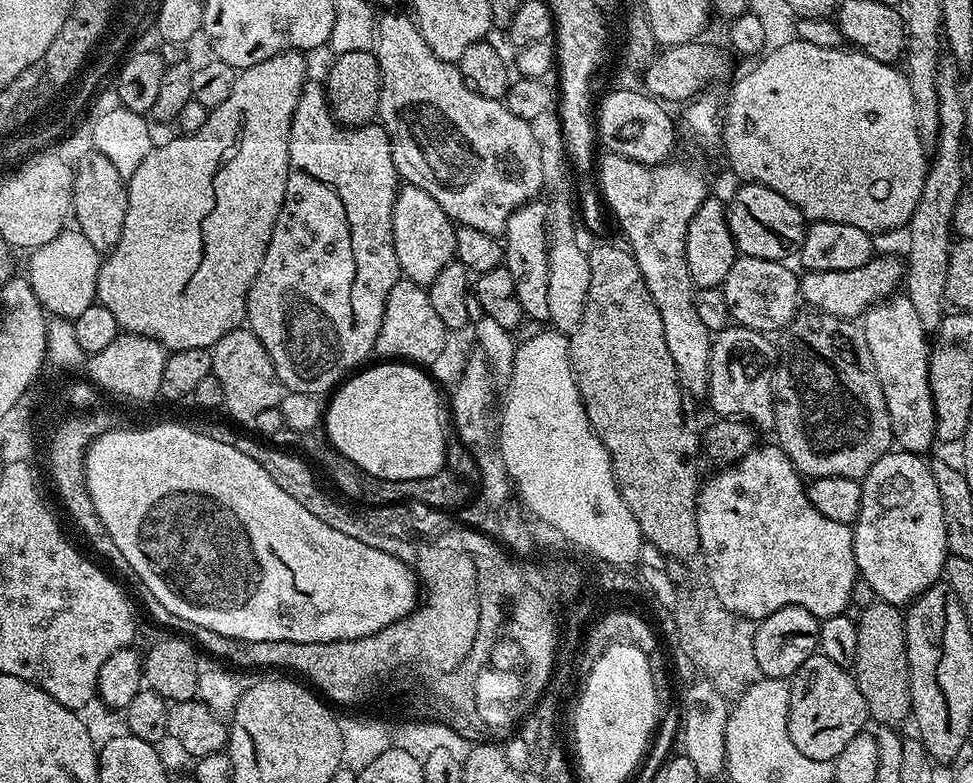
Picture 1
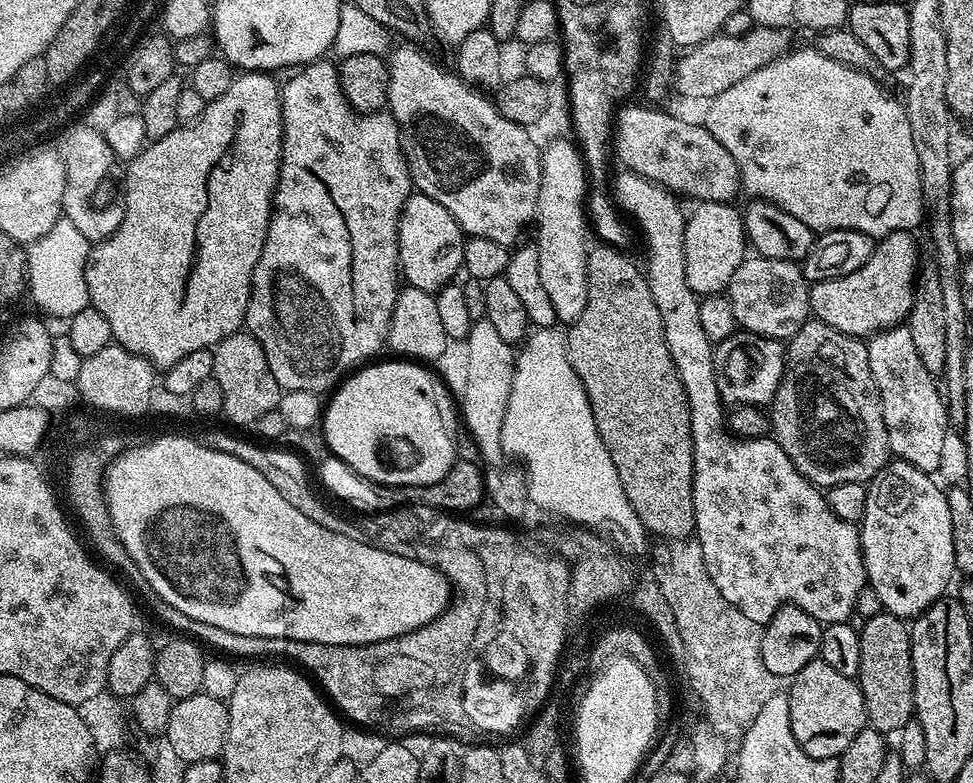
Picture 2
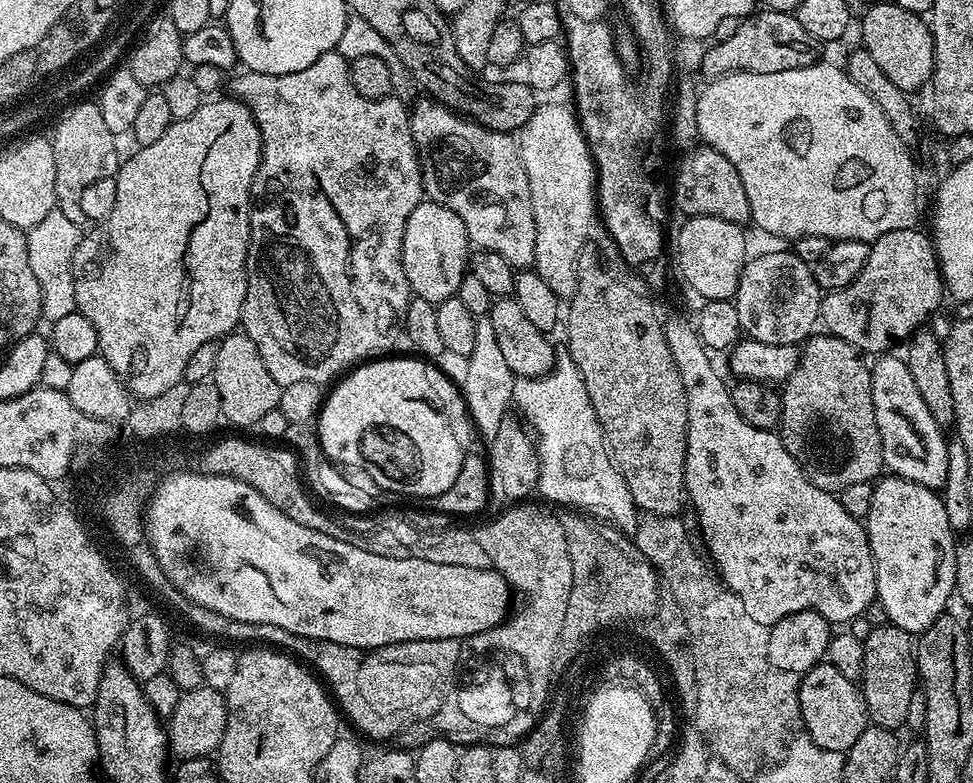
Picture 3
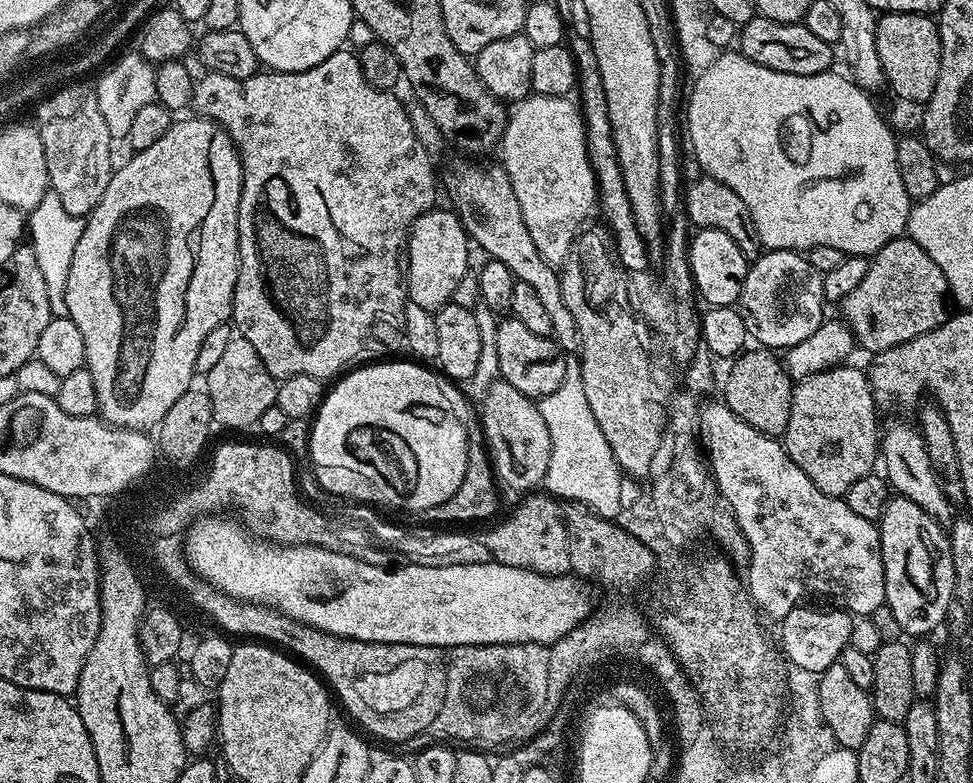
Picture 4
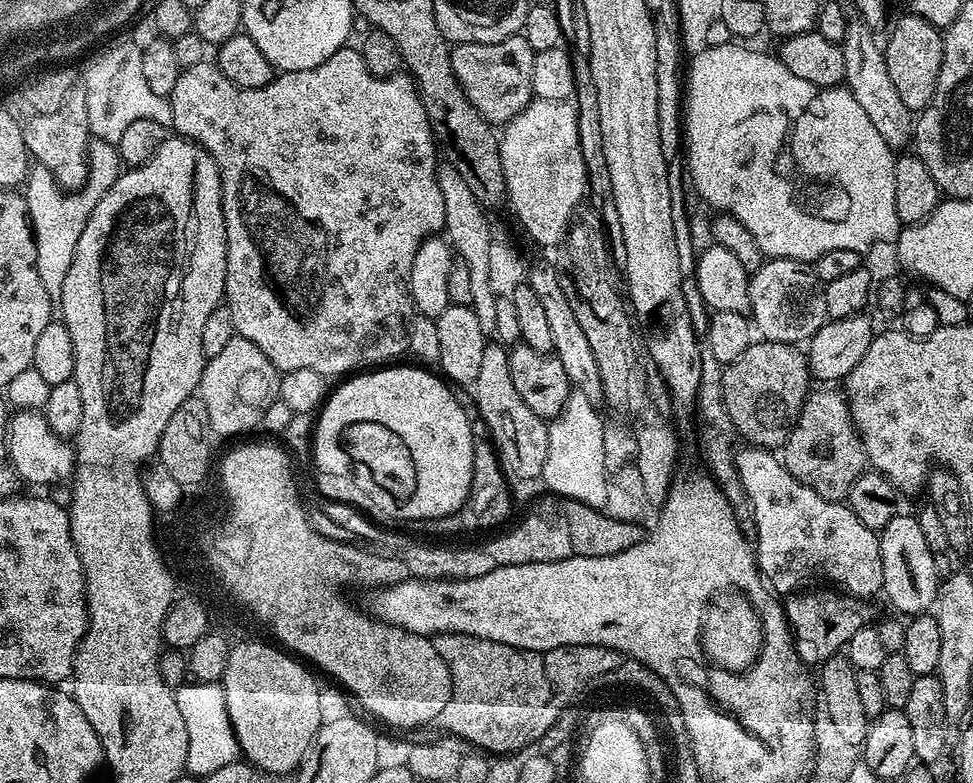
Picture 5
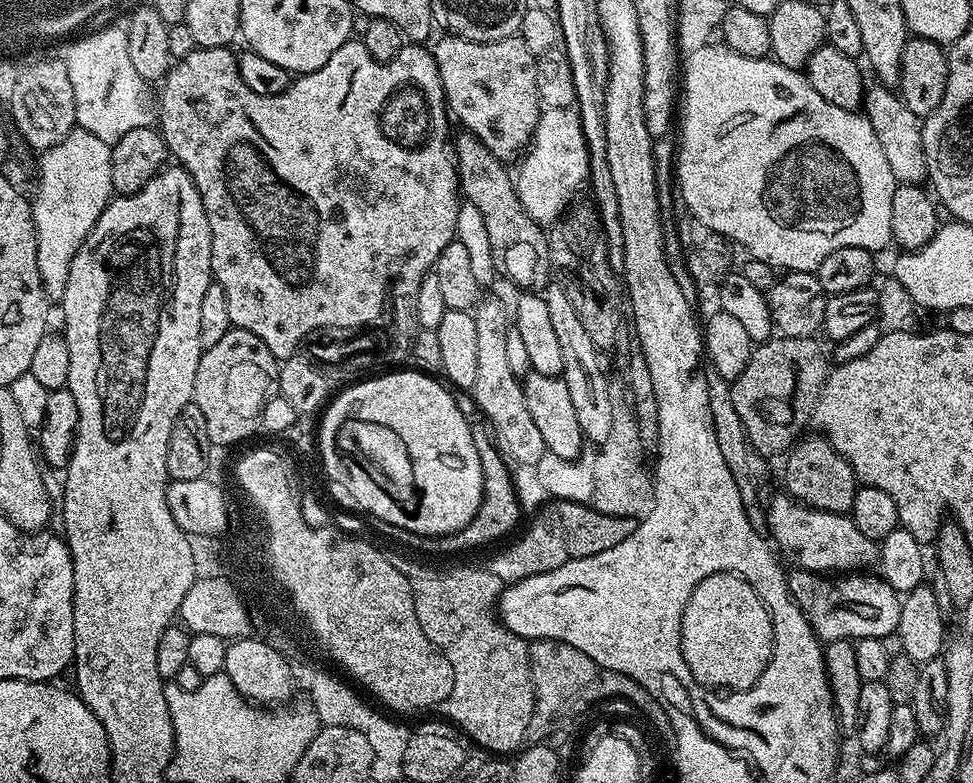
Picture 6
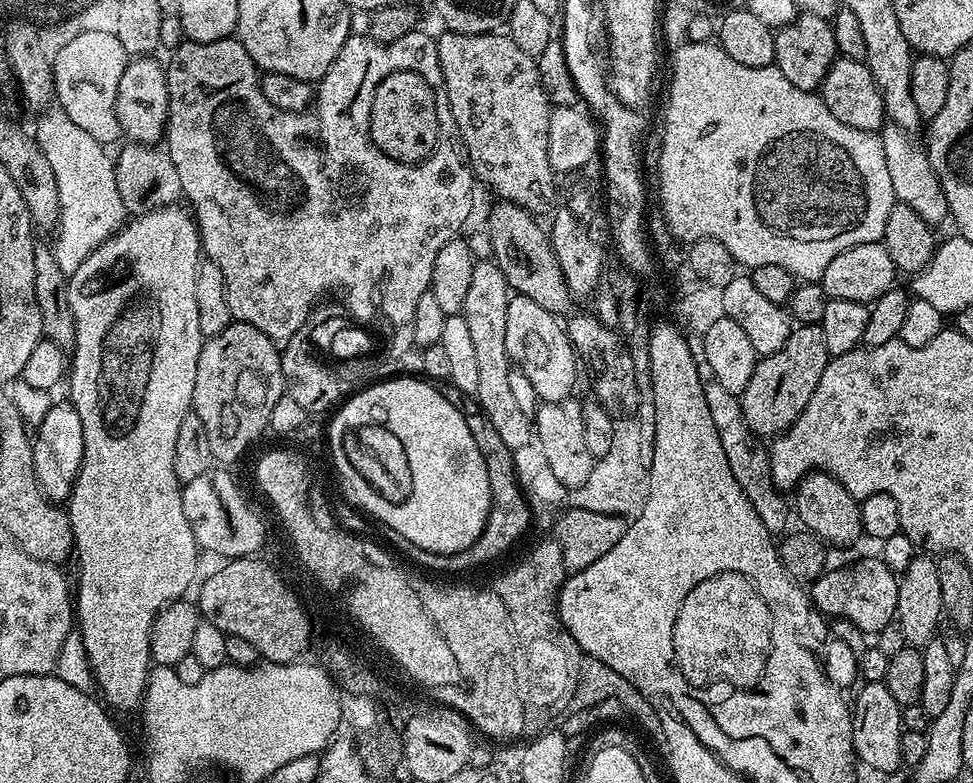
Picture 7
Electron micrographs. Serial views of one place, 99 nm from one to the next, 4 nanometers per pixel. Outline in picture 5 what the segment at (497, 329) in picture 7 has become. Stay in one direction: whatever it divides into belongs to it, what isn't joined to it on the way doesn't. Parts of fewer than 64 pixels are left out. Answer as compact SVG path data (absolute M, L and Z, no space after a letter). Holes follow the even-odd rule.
M490 342L482 352L481 369L472 385L475 404L480 417L486 422L489 436L493 439L500 465L506 476L513 481L539 479L543 475L549 454L549 434L547 421L526 406L519 397L518 390L511 381L509 351L498 342Z

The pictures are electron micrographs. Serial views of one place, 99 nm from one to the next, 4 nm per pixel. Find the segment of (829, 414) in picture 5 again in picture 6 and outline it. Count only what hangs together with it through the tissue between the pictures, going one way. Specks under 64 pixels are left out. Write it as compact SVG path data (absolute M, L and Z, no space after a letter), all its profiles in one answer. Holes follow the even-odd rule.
M812 434L809 440L801 439L792 445L784 464L784 488L787 495L793 496L807 508L817 508L823 512L851 513L858 481L850 462L842 458L830 446L830 442L819 434Z

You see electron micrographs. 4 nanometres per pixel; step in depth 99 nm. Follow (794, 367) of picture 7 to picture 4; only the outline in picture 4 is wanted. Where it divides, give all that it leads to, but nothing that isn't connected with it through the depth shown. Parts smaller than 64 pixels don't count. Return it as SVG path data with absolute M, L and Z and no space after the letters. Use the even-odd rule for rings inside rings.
M763 346L745 350L731 361L732 369L728 372L728 381L724 384L723 403L728 405L742 422L754 426L767 436L783 437L786 426L790 422L790 402L794 382L788 376L781 357L775 351Z

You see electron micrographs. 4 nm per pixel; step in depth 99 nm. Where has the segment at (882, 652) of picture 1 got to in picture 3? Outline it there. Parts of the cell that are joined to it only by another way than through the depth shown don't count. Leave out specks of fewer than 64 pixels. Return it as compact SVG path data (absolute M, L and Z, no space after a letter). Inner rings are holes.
M886 623L870 630L863 640L865 661L858 681L868 708L868 719L873 725L891 730L905 727L909 701L918 689L916 674L916 640L913 633L902 630L897 624Z

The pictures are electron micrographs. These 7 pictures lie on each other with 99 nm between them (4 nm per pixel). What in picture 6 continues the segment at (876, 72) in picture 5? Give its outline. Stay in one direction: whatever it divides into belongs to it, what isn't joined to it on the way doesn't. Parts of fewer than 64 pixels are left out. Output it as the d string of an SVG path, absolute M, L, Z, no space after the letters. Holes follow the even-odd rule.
M879 82L871 83L865 89L862 110L868 117L874 134L878 134L878 143L886 153L886 162L890 162L890 174L894 174L897 184L923 185L928 180L928 167L926 150L922 146L924 125L921 119L893 89L888 89Z

